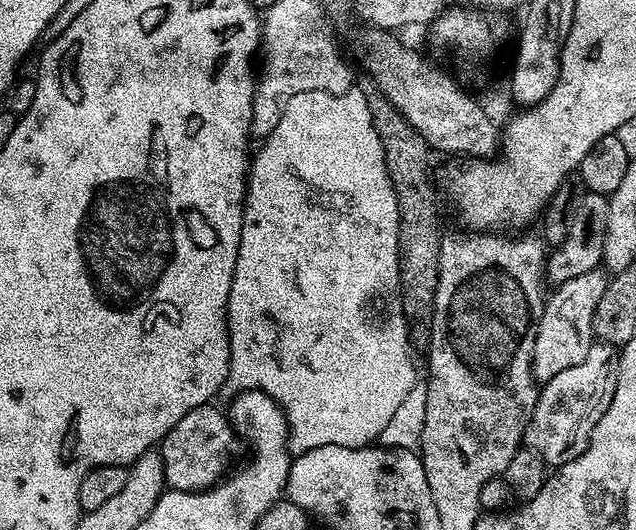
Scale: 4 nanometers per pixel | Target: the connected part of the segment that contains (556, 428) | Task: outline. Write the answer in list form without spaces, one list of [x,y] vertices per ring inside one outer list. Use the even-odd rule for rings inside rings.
[[[597,341],[590,352],[586,352],[586,360],[582,360],[582,364],[574,364],[574,368],[566,368],[566,372],[558,372],[554,380],[543,383],[524,432],[527,449],[538,452],[552,468],[574,460],[574,456],[586,448],[594,432],[594,424],[602,420],[602,412],[610,408],[610,400],[618,384],[619,367],[620,350],[609,342]]]

